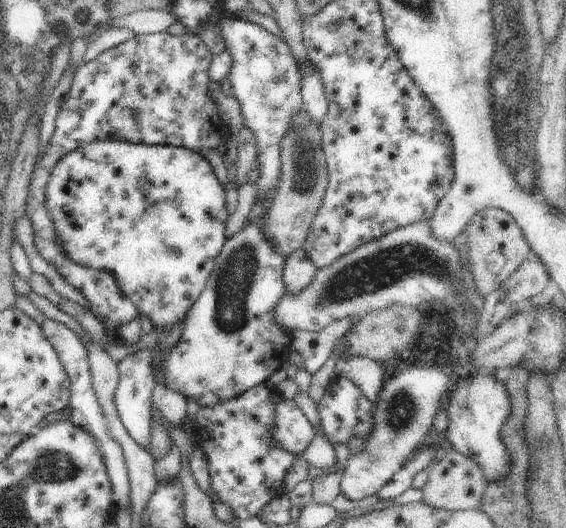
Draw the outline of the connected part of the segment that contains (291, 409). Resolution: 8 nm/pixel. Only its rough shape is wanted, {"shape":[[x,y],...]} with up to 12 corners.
{"shape":[[293,399],[276,402],[274,445],[301,455],[314,428]]}

